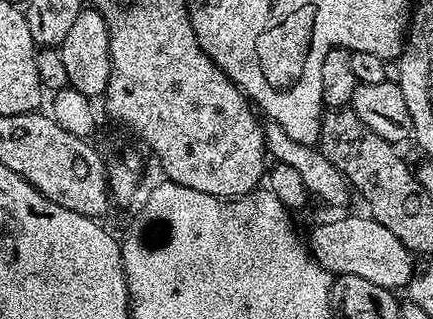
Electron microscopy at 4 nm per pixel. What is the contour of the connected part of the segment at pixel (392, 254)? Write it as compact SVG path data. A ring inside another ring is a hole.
M368 214L345 216L342 220L319 225L307 236L307 247L331 274L355 274L355 278L367 278L367 282L375 282L375 286L390 290L404 289L415 275L414 253L409 252L407 246L403 246L403 242L399 242L399 238L387 230L387 226Z

